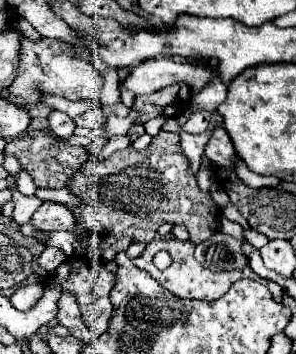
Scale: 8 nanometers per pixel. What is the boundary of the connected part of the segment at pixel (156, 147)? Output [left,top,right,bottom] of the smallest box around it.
[68,131,220,251]

